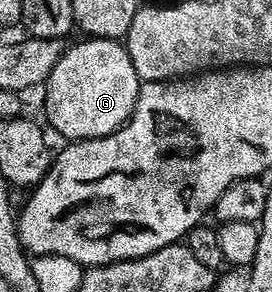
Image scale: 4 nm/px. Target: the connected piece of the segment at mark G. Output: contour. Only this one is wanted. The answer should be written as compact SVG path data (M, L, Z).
M86 38L78 47L70 46L65 56L55 65L48 83L43 88L45 94L45 115L49 118L48 126L58 131L65 141L84 141L102 139L120 131L133 115L137 107L137 98L142 89L141 78L131 65L128 46L111 39Z

